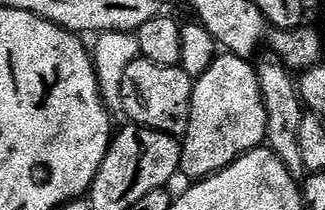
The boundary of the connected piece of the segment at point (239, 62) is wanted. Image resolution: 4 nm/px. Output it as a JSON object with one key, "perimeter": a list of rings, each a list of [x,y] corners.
{"perimeter":[[[235,54],[215,55],[210,63],[202,70],[201,76],[194,80],[194,93],[190,103],[190,114],[185,121],[186,136],[182,145],[182,159],[194,164],[210,164],[221,156],[230,158],[239,150],[255,145],[258,140],[267,135],[266,100],[262,96],[262,81],[257,67],[245,56]]]}

